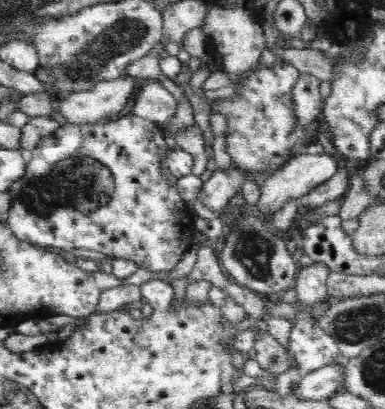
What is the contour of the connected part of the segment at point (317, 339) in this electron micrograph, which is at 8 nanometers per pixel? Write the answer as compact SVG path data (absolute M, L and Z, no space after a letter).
M304 316L292 323L289 345L299 364L299 376L334 363L336 354L339 354L334 337L330 336L317 320Z

